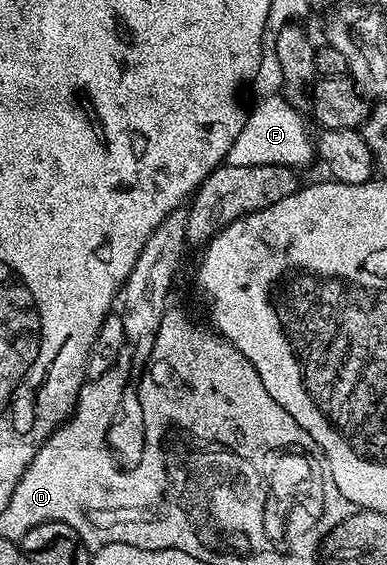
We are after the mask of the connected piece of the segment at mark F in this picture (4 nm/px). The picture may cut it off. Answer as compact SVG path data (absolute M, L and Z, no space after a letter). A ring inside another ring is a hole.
M275 61L264 64L261 84L257 91L261 96L254 107L248 108L245 124L235 137L235 145L231 145L229 158L231 165L283 165L294 169L302 169L315 159L315 143L305 132L305 123L301 120L302 112L285 102L284 94L279 91L279 65Z

